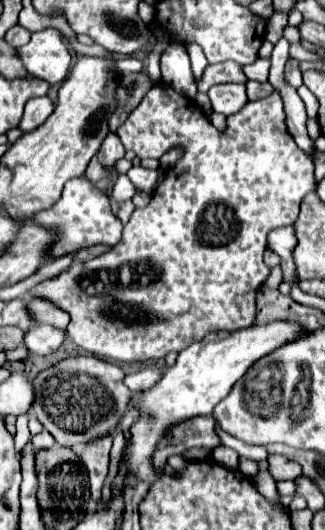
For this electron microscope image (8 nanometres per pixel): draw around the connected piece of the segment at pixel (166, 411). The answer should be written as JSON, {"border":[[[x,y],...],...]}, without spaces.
{"border":[[[275,320],[265,326],[249,326],[233,332],[213,332],[207,334],[201,342],[191,344],[183,352],[179,352],[173,368],[165,370],[161,382],[153,388],[145,390],[139,398],[139,408],[143,410],[143,418],[131,426],[131,448],[129,448],[129,472],[137,474],[137,480],[147,484],[157,482],[157,474],[151,464],[151,454],[155,452],[155,444],[165,436],[167,426],[173,422],[183,422],[185,418],[193,418],[197,414],[211,414],[213,408],[229,394],[237,380],[261,358],[275,352],[277,348],[295,342],[301,338],[305,328],[297,322]]]}

